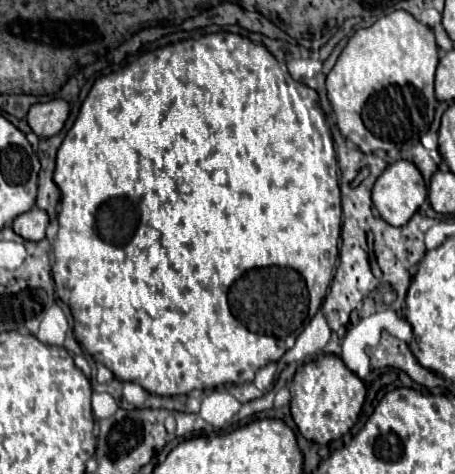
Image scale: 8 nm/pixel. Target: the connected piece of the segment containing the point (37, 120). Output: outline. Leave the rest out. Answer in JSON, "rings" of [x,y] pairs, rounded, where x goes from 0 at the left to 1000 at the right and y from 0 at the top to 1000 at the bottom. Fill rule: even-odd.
{"rings":[[[119,209],[105,217],[79,217],[66,226],[57,255],[84,289],[105,293],[141,268],[141,255],[149,251],[149,234],[154,234],[154,226],[141,209]]]}

